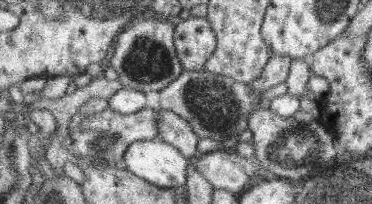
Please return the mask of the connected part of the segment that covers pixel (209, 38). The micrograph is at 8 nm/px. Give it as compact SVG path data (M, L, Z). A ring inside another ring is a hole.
M189 17L175 29L175 47L185 70L203 70L217 49L217 32L207 17Z

